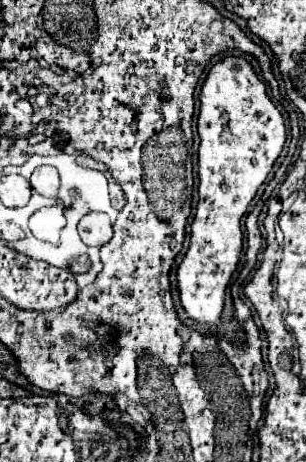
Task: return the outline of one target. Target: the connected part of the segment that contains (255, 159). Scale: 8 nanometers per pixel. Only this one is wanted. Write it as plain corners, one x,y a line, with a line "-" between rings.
227,57
213,65
207,81
201,89
201,113
199,113
199,205
197,215
193,219
191,245
177,269
179,279
179,299
187,311
187,315
205,327
215,327
221,321
221,311
225,303
225,289
231,281
231,275
237,267
241,249
243,249
243,233
241,233
241,217
245,215
251,199
257,189
265,183
273,163
277,161
283,143
287,139
285,121
273,101
267,97
265,83
255,75
249,61
243,57

